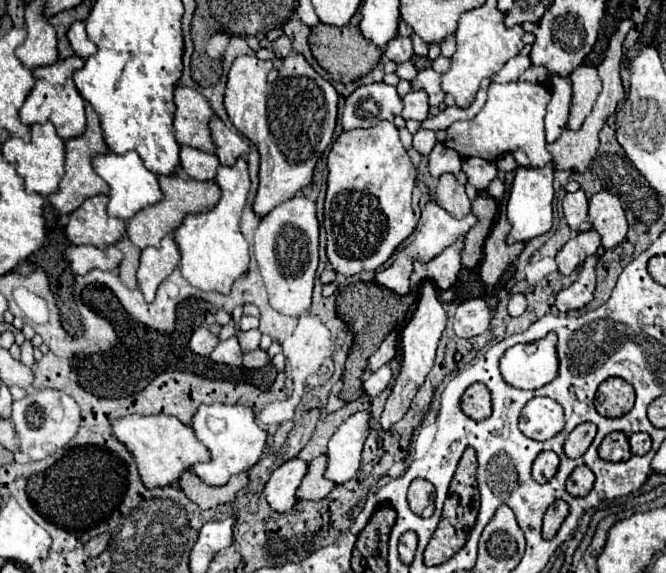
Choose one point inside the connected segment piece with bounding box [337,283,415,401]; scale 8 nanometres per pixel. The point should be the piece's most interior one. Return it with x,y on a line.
372,311

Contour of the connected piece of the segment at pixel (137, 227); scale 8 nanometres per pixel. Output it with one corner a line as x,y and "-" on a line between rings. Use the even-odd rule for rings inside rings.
169,175
169,177
159,177
159,185
161,191
165,195
165,199
157,205
151,205
149,209
143,209
141,213
137,213
137,217
131,217
127,221
127,237
139,247
157,247
161,243
161,239
165,235
173,235
175,229
183,223
183,219
187,215
197,215
197,213
205,213
211,211
219,197
221,197
221,189
215,181
195,181
195,179
187,179
187,177
179,177
179,175

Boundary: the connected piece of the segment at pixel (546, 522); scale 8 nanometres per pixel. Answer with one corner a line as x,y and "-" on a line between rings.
555,501
543,517
543,539
553,539
561,523
567,519
567,515
569,515
569,505
565,501

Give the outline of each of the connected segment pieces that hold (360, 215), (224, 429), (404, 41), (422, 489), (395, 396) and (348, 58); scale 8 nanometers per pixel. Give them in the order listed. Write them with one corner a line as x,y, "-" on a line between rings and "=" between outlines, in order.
379,121
371,129
343,131
329,151
327,169
329,169
329,185
323,223
327,231
329,263
341,275
375,271
395,253
395,249
413,233
417,225
411,209
411,191
415,187
417,169
413,167
405,147
401,145
397,127
391,121
=
201,405
193,417
193,431
211,451
211,463
195,463
191,467
207,485
225,485
231,475
251,469
267,447
267,431
257,425
255,411
243,405
=
395,37
393,41
389,41
389,45
385,49
385,57
395,61
395,63
409,61
413,57
413,41
411,41
411,37
=
415,479
409,487
409,507
419,517
431,517
435,511
435,487
425,479
=
431,281
423,283
421,289
421,299
417,305
417,311
413,315
413,319
407,323
405,331
401,333
401,373
393,385
393,391
385,403
385,411
381,415
381,427
387,431
393,423
401,421
403,415
407,413
411,399
415,397
415,393
419,391
419,387
423,385
427,373
431,371
433,363
435,363
435,351
437,351
437,343
441,339
441,333
445,331
445,321
447,321
447,313
437,297
435,285
=
357,11
353,15
353,21
349,21
349,25
333,27
333,25
319,23
311,29
309,45
311,45
313,57
335,81
353,83
353,81
361,79
363,75
367,75
379,63
379,59
383,55
383,51
377,45
373,45
369,39
363,37
363,33
359,29
359,23
361,23
361,13

